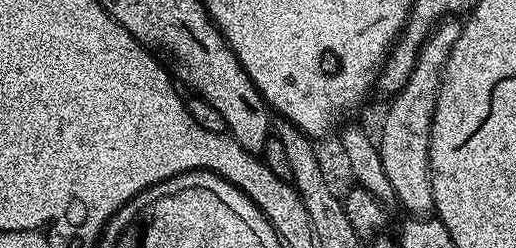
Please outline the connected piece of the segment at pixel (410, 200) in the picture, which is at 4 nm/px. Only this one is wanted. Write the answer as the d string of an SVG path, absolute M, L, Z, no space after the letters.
M443 19L434 26L430 37L422 45L416 59L416 67L412 67L412 75L408 75L408 83L398 93L393 94L390 106L386 109L386 118L382 121L382 138L377 138L378 154L384 163L384 175L388 175L388 183L398 196L401 208L411 209L411 214L426 215L433 210L432 175L430 174L430 132L434 122L434 112L438 102L438 92L442 86L442 76L448 67L448 55L452 55L452 47L456 47L456 39L460 39L463 22L458 19Z

